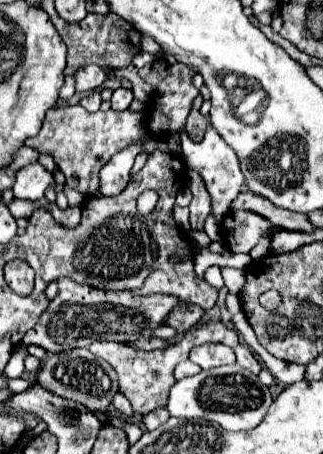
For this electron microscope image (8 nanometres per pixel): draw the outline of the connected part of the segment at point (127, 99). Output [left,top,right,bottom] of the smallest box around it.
[110,87,134,111]

